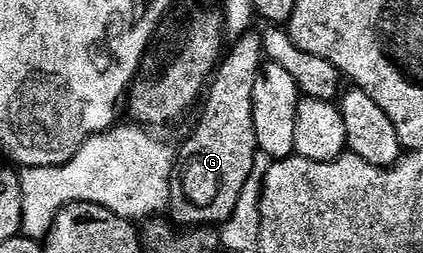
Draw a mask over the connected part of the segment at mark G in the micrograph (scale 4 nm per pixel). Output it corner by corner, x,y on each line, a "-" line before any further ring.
249,30
242,36
235,37
236,44
223,53
222,59
210,82
203,101
204,113
196,124
196,129
188,136
188,141
178,148
178,175
175,177
174,192
185,204
180,218
186,226
223,225
234,214
238,198
242,195
243,186
255,168
254,156
258,149
256,127
254,126
254,82
265,63
264,37
259,31

